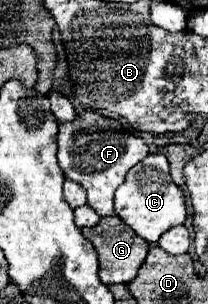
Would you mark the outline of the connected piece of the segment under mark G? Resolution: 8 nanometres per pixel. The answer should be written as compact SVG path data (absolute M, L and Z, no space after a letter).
M118 215L102 217L96 227L82 229L82 233L86 239L92 241L94 249L98 251L98 261L100 261L100 273L98 275L100 275L104 285L130 283L138 275L138 267L142 267L142 263L150 251L150 243L146 243L146 239L138 237Z

